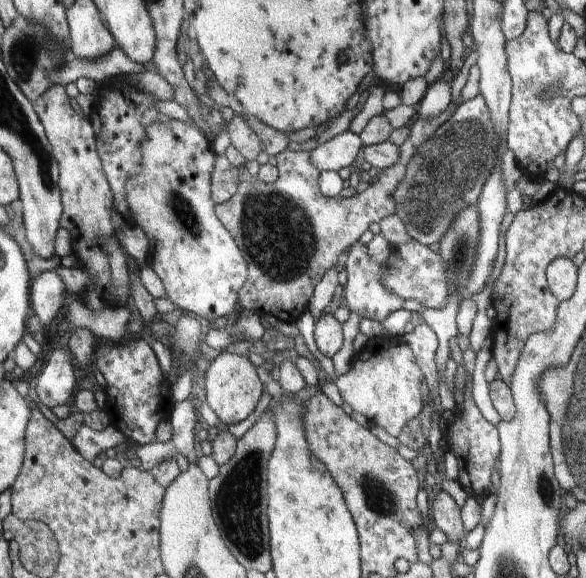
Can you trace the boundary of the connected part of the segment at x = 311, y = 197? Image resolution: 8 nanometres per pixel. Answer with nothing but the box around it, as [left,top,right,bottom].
[215,106,452,323]

